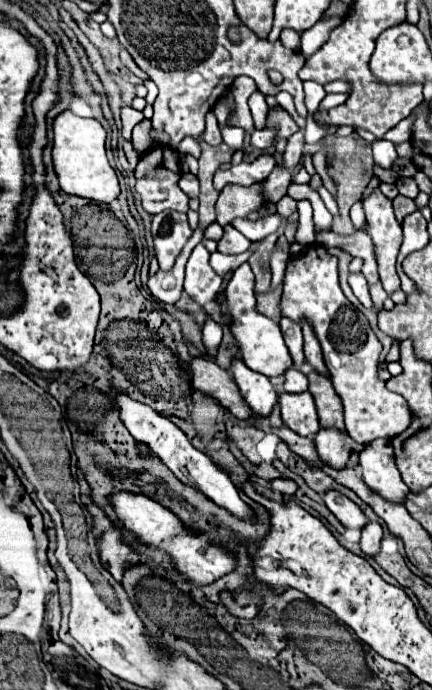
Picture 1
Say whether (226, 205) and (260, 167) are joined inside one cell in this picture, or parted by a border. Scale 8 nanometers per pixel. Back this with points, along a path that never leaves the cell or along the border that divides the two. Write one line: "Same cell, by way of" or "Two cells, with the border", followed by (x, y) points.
Two cells, with the border (219, 192), (222, 191), (222, 189), (227, 184), (230, 183), (237, 183), (240, 185), (250, 186), (265, 180)

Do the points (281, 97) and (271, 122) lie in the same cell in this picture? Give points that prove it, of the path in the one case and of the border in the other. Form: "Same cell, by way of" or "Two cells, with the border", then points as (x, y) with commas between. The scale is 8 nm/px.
Two cells, with the border (277, 104), (281, 107), (284, 107), (284, 109), (286, 109), (286, 111), (290, 113), (295, 123), (299, 124), (300, 130)

